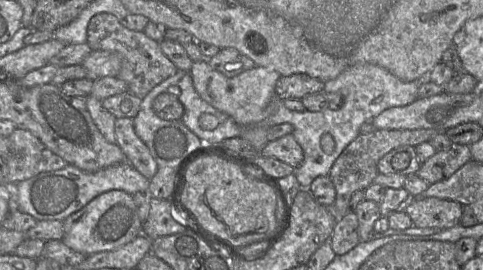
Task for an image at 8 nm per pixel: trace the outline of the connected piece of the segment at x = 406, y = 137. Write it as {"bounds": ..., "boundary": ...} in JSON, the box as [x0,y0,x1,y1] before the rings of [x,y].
{"bounds":[329,129,444,221],"boundary":[[[378,129],[374,130],[371,133],[367,134],[359,134],[339,155],[339,157],[334,162],[330,172],[329,178],[331,179],[336,196],[335,201],[332,205],[332,214],[336,221],[341,218],[344,214],[350,211],[349,202],[351,196],[356,191],[364,191],[368,186],[370,186],[374,178],[379,174],[377,170],[377,164],[379,160],[386,155],[391,150],[401,147],[401,146],[412,146],[415,147],[421,143],[429,142],[438,132],[444,132],[440,130],[434,129],[415,129],[415,130],[386,130],[386,129]]]}

